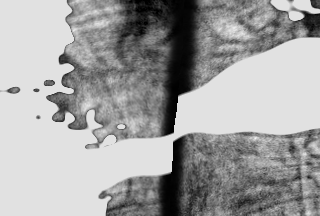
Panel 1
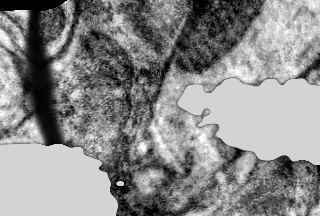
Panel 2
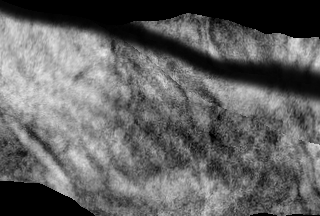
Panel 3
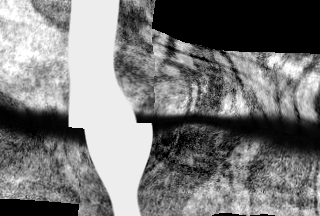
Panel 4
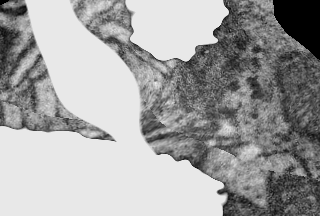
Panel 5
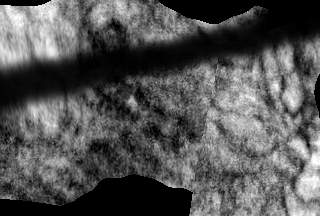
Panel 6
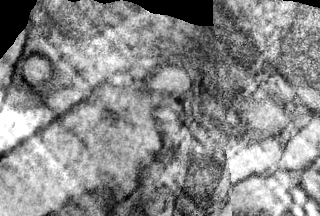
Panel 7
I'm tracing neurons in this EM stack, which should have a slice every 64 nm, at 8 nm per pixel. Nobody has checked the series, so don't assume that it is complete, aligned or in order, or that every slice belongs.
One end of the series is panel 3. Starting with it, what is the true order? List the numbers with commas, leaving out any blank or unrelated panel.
3, 2, 7, 4, 1, 6, 5

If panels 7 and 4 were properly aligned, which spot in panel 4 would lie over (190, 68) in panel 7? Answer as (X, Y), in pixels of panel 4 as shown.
(157, 168)

